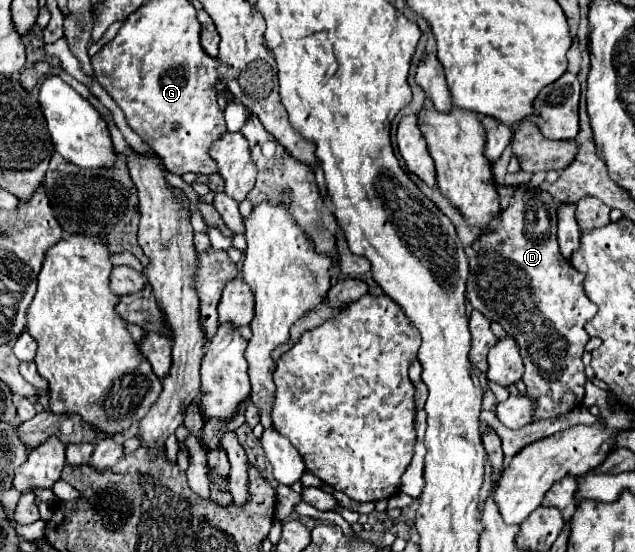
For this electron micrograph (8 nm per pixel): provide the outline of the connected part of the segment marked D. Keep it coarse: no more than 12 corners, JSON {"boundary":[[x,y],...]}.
{"boundary":[[516,184],[466,298],[516,340],[532,420],[582,404],[596,306],[556,202]]}

